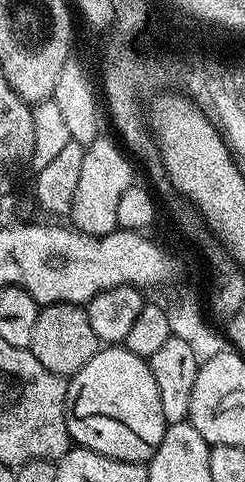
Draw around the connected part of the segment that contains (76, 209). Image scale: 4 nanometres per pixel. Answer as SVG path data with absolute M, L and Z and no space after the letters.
M101 134L84 149L82 170L79 171L78 186L74 191L70 213L71 223L77 232L86 232L90 236L105 236L117 231L118 202L134 183L134 164L122 151L121 145L116 140L115 142L107 134Z

